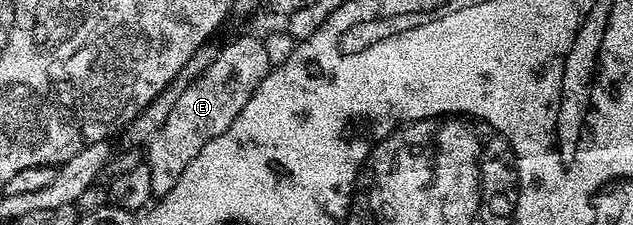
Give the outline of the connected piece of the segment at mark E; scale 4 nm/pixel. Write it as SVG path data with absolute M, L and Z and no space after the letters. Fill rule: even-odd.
M245 35L234 43L229 43L218 50L215 61L175 101L167 121L149 138L147 144L147 162L151 169L151 189L154 196L160 197L175 189L175 181L183 177L183 169L199 157L203 145L219 137L229 128L231 121L239 117L243 105L255 93L255 89L264 81L271 70L267 49L260 38L252 39Z

